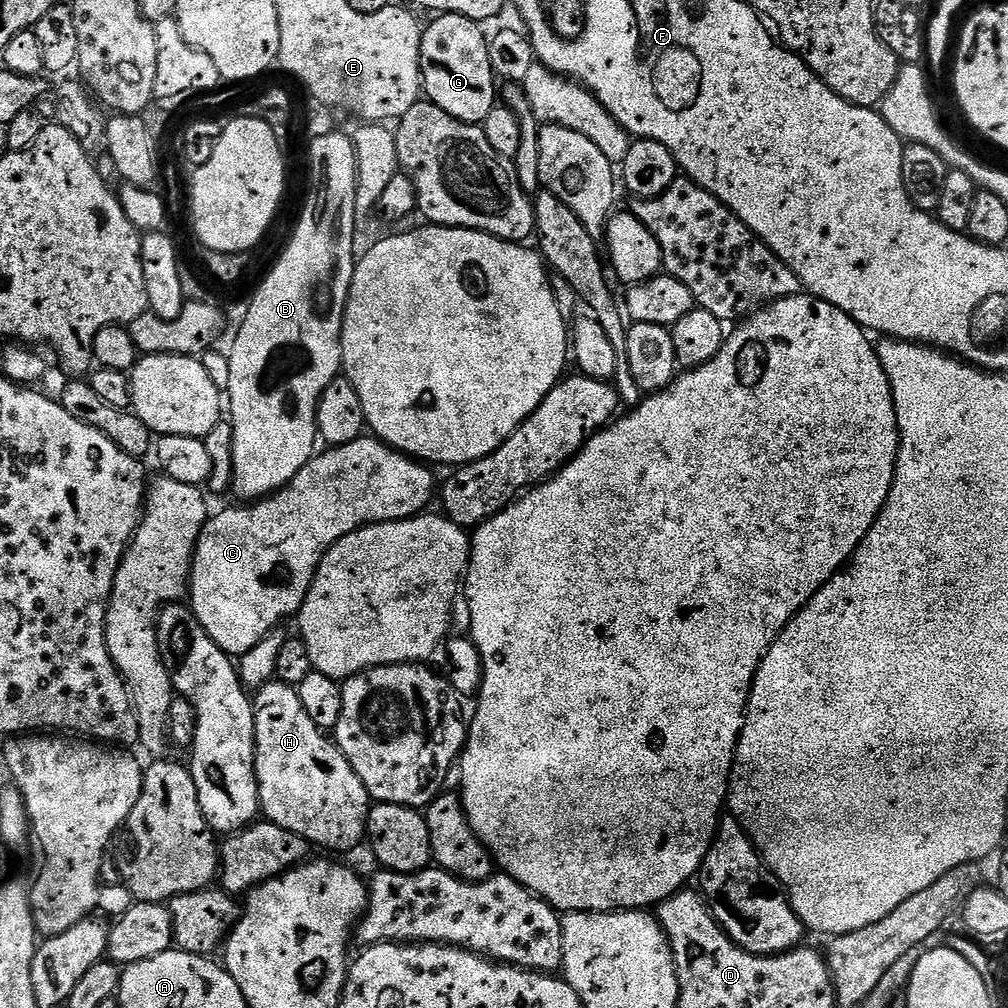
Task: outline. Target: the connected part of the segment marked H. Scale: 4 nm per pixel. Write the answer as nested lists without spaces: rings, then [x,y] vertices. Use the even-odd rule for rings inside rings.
[[[273,679],[255,693],[256,711],[256,776],[260,789],[260,807],[269,821],[293,831],[320,848],[333,848],[348,852],[359,840],[365,839],[368,830],[370,797],[368,787],[361,782],[350,762],[331,739],[306,714],[299,691],[291,684]]]

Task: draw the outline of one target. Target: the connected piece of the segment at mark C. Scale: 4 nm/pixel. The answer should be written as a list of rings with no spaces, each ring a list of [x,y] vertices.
[[[361,438],[329,447],[313,455],[285,488],[262,500],[244,502],[213,515],[196,539],[190,577],[190,604],[193,609],[216,608],[217,644],[233,658],[245,656],[268,633],[281,627],[283,616],[295,617],[315,580],[323,556],[332,544],[365,525],[409,520],[421,515],[432,500],[436,480],[427,463],[413,460],[379,438]]]

